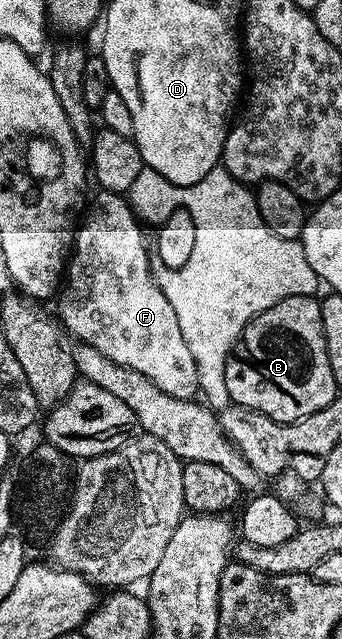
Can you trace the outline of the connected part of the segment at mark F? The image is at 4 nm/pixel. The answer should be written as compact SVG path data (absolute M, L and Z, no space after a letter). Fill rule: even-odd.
M103 190L97 193L93 200L91 197L76 230L66 279L58 293L59 323L69 337L77 336L75 339L79 343L89 344L94 350L106 354L106 358L118 362L118 366L138 370L138 374L154 382L158 390L179 400L193 399L200 386L200 372L196 368L194 354L190 354L190 346L186 346L186 338L182 338L178 314L174 314L174 306L170 306L166 294L162 294L156 284L150 259L150 244L149 241L148 244L144 241L141 221L121 193Z

